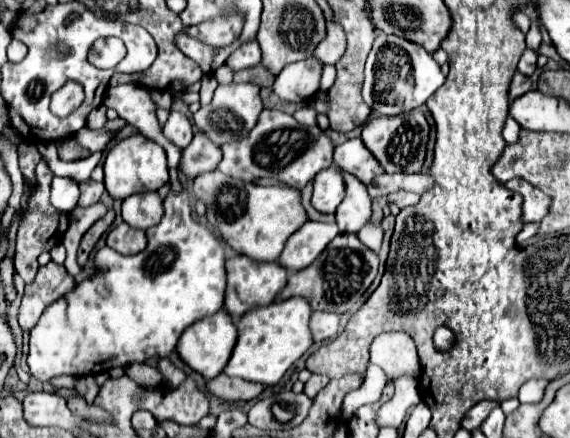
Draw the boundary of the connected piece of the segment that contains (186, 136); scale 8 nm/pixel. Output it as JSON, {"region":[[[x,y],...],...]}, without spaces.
{"region":[[[171,111],[169,119],[167,119],[165,127],[163,127],[163,135],[171,143],[175,143],[179,149],[185,149],[193,139],[193,127],[191,127],[189,119],[183,113]]]}

